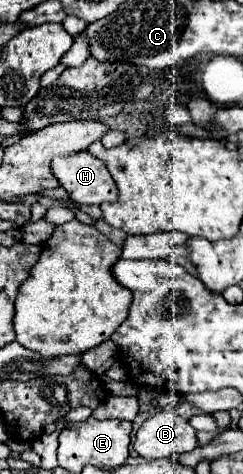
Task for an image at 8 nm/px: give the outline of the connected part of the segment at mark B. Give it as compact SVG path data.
M161 410L137 430L133 448L143 458L165 458L189 452L197 446L197 430L173 410Z

